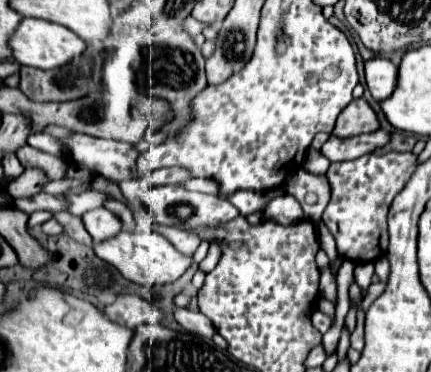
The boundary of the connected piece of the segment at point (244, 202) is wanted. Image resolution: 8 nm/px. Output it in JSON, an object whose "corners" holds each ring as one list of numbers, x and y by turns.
{"corners":[[281,188,276,189,276,191,266,191,264,195,252,195,250,191,238,191,236,195,232,195,228,199,238,207,240,215,246,217,246,215,250,215,254,211,262,211,262,207,266,207,272,201,272,197,276,197,280,193,282,193]]}

